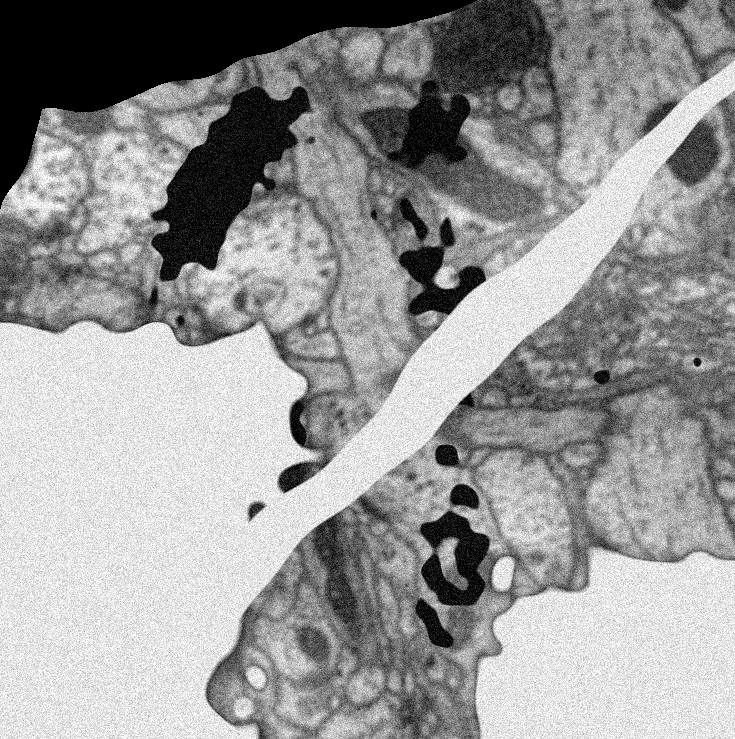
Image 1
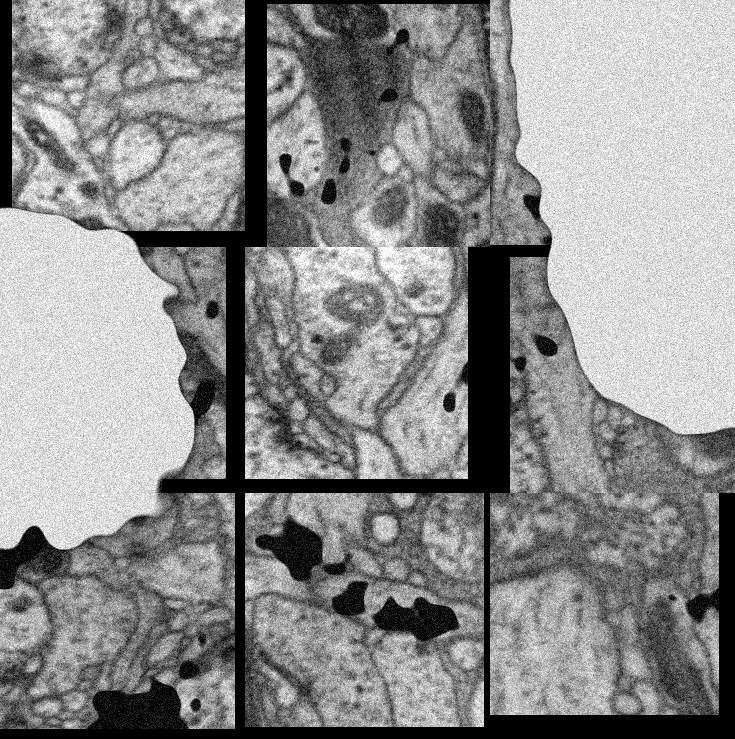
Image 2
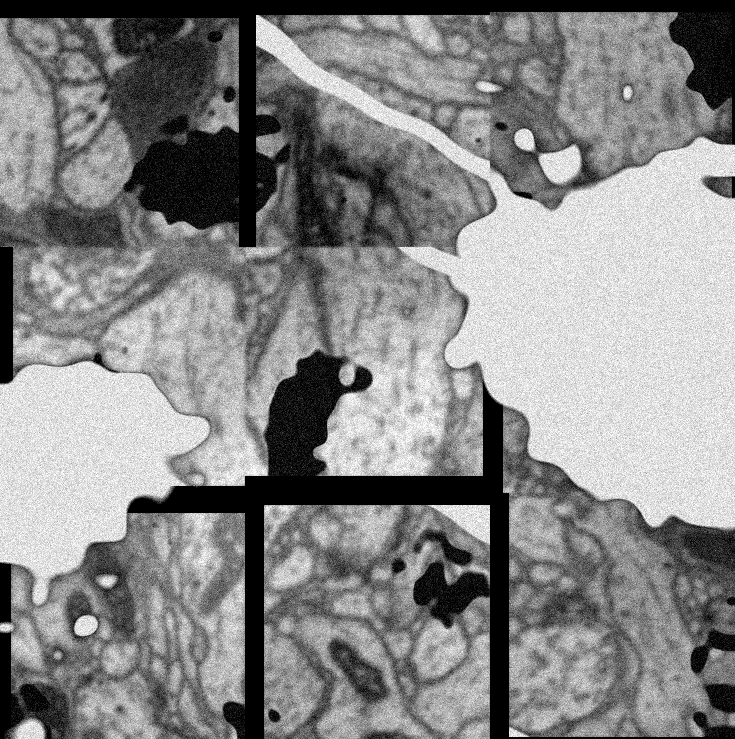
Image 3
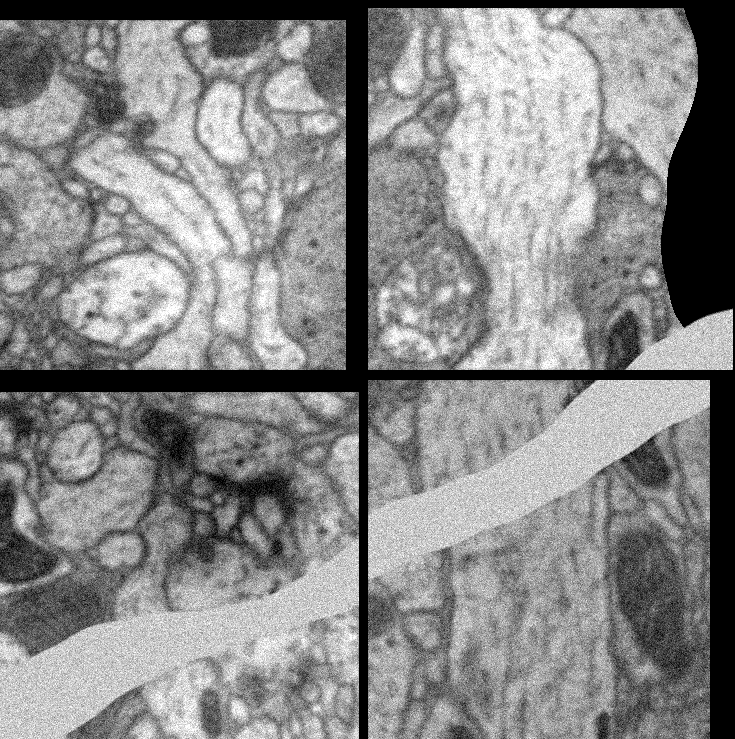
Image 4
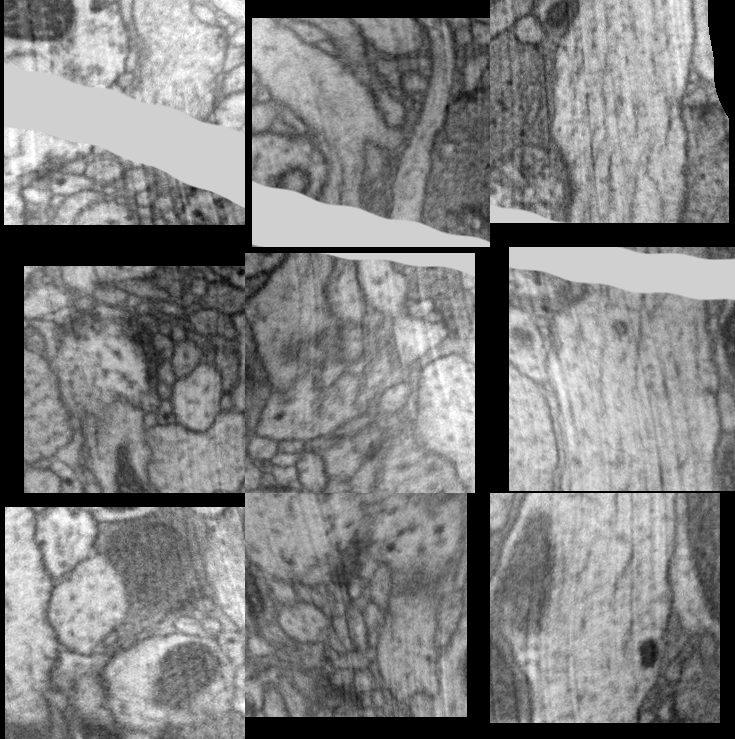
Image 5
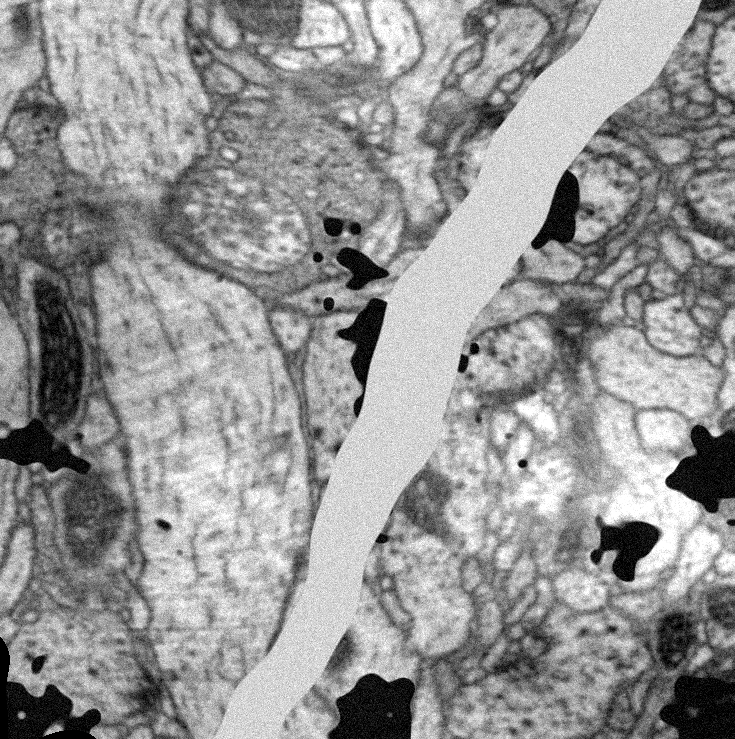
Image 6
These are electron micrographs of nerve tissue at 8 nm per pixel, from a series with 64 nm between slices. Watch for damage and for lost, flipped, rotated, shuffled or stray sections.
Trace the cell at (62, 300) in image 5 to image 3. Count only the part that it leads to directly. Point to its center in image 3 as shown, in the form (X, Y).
(291, 567)

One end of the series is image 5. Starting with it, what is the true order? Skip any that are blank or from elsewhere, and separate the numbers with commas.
5, 4, 6, 3, 2, 1

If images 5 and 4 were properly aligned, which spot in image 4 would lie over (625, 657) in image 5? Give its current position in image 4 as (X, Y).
(584, 734)

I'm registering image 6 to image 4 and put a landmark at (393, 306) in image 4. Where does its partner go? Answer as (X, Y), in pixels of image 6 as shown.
(282, 218)

